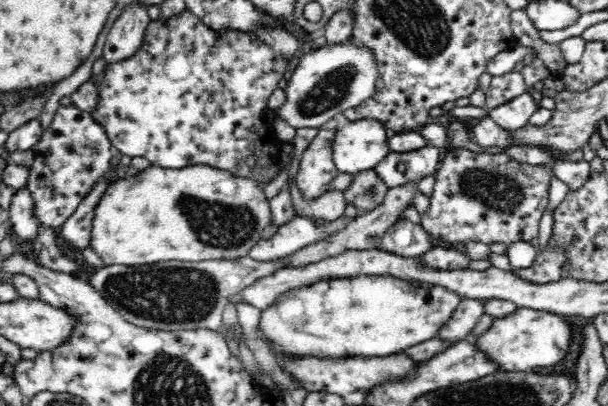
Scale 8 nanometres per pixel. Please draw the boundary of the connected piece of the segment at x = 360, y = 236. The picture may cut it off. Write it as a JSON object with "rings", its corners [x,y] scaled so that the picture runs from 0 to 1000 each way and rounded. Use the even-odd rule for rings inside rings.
{"rings":[[[688,448],[678,453],[664,456],[660,461],[641,463],[635,485],[625,505],[615,517],[604,520],[602,525],[586,534],[569,564],[549,574],[546,584],[536,584],[523,599],[510,599],[510,603],[502,603],[495,616],[487,616],[482,626],[459,635],[462,643],[464,660],[474,658],[493,658],[498,653],[507,653],[508,648],[516,648],[518,643],[526,643],[535,633],[549,633],[569,613],[609,613],[622,611],[625,599],[628,599],[628,579],[638,569],[638,559],[651,544],[658,544],[658,522],[671,505],[678,505],[678,478],[688,466]]]}

